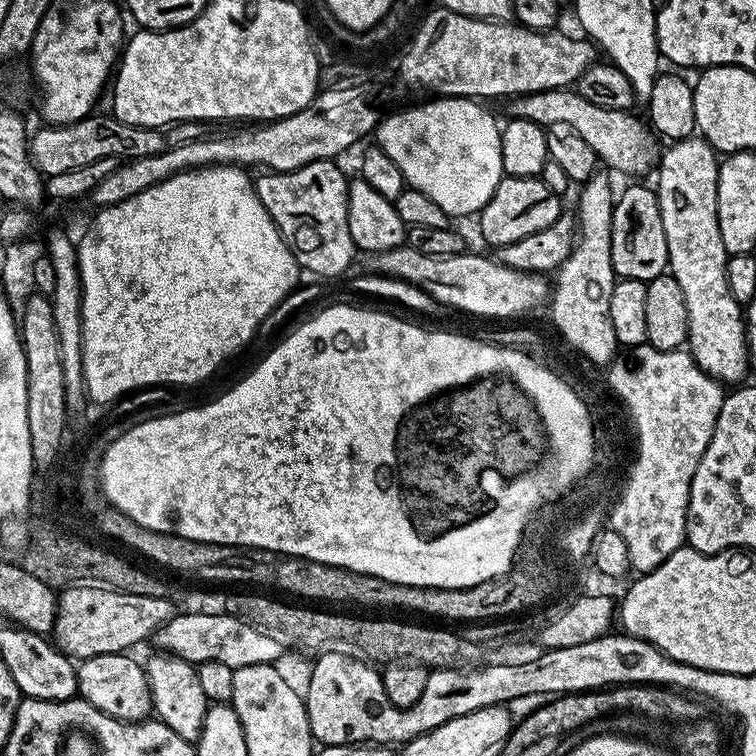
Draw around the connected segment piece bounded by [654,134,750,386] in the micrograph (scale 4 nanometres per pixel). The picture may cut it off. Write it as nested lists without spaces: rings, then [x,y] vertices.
[[[693,134],[687,140],[669,143],[663,149],[658,168],[659,171],[655,173],[657,176],[654,191],[662,214],[662,230],[666,230],[668,268],[672,277],[678,282],[678,286],[682,286],[682,294],[686,297],[686,314],[690,318],[687,351],[691,352],[694,362],[707,376],[714,377],[724,386],[739,385],[743,381],[740,379],[750,372],[748,335],[744,329],[746,312],[730,294],[730,282],[726,282],[726,262],[729,255],[726,246],[722,246],[722,234],[718,234],[718,206],[716,205],[720,169],[718,153],[715,148],[708,145],[707,140]]]

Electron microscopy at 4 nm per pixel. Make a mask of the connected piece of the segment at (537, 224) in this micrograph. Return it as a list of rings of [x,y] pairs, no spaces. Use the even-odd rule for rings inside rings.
[[[506,176],[498,182],[490,202],[478,213],[480,236],[493,249],[518,242],[518,238],[527,238],[529,234],[538,234],[546,230],[562,215],[561,197],[546,182],[534,176]]]

